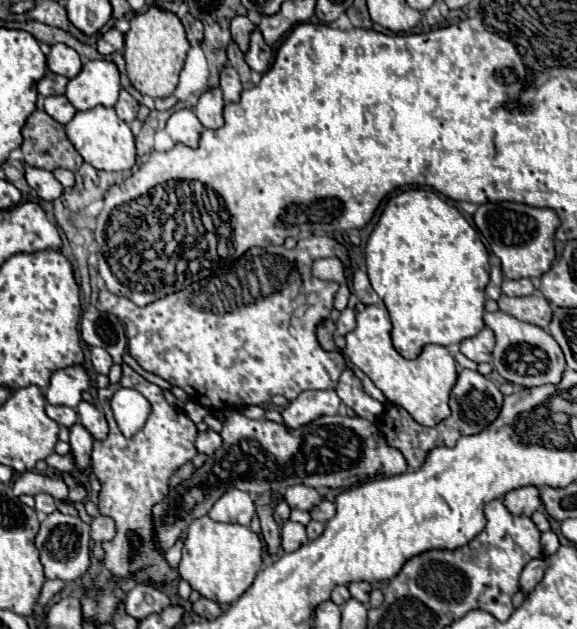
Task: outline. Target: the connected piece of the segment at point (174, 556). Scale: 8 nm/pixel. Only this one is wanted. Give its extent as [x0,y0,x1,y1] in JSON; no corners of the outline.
[168,534,184,570]

